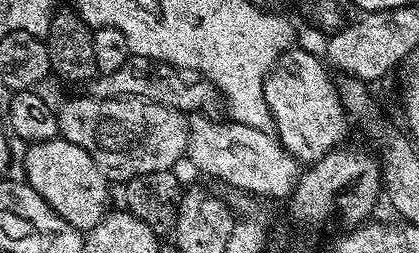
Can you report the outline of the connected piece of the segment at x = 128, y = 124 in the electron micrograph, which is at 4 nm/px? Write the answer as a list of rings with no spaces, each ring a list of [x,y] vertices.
[[[83,95],[58,105],[56,112],[59,134],[68,143],[84,147],[111,183],[125,183],[140,175],[173,170],[174,164],[186,157],[190,122],[180,109],[169,109],[138,97],[98,99]]]

